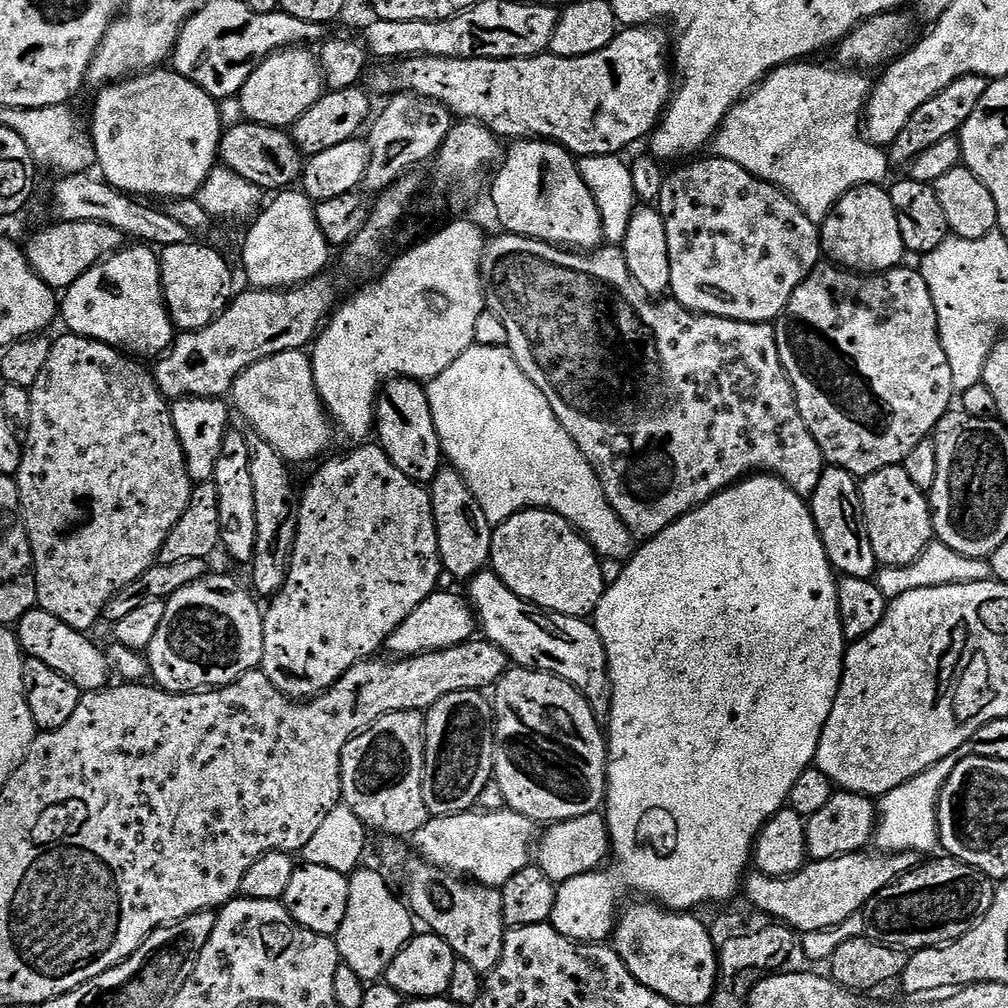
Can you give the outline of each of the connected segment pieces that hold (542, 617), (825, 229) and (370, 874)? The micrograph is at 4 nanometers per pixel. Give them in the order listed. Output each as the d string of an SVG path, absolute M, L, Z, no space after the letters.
M491 570L473 576L466 588L466 599L476 614L483 639L501 648L513 665L539 669L570 682L596 709L597 717L609 715L608 655L595 623L579 616L538 610L535 604L519 600Z
M864 184L846 193L819 229L821 253L829 256L833 265L857 274L889 272L900 264L905 251L894 202L890 202L888 188L878 184Z
M361 866L348 876L349 901L346 902L346 918L335 934L336 949L342 963L350 966L358 978L376 982L398 958L400 951L412 940L412 916L408 908L392 893L390 885L380 872Z

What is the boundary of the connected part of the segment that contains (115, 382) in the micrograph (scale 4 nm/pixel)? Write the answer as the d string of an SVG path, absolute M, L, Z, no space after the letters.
M85 336L55 337L52 340L50 358L46 358L46 367L38 374L38 382L30 389L30 422L26 435L22 440L20 468L14 477L20 491L20 514L24 518L24 529L28 531L28 541L32 547L32 575L36 578L36 603L42 611L61 619L74 630L87 633L104 615L106 602L122 586L130 586L138 574L157 563L161 546L166 542L170 530L182 518L186 506L192 500L194 481L188 474L184 461L184 451L178 442L176 431L172 425L172 410L169 401L156 388L156 379L151 371L143 368L143 363L121 354L109 344L91 340Z

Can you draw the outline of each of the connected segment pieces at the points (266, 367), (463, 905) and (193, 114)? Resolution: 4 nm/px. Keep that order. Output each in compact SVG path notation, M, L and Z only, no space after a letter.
M307 351L283 352L270 358L262 358L262 362L254 362L254 366L247 368L234 382L230 400L234 408L236 403L241 418L252 427L251 431L261 436L289 465L295 466L303 460L314 459L327 450L328 443L332 440L332 432L334 436L334 425L328 413L324 411L324 404L314 386L312 358Z
M412 854L408 860L408 872L412 875L412 884L416 888L422 887L424 883L441 884L449 902L452 903L449 908L421 910L421 918L428 923L427 931L442 937L450 946L450 950L454 950L457 960L470 962L470 966L474 966L474 970L478 970L481 974L492 972L494 966L498 966L498 958L502 958L506 931L500 889L488 888L484 884L475 882L465 882L455 875L445 874L416 854Z
M164 66L105 86L95 95L90 135L97 150L99 175L119 192L137 198L165 196L168 202L193 199L210 170L217 167L220 155L222 108L215 98L206 94L202 86L190 82L190 78Z

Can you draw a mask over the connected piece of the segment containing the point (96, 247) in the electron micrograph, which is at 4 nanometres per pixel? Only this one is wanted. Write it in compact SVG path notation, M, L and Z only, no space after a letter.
M56 222L53 225L53 228L42 229L29 244L26 244L26 255L32 270L54 290L67 290L74 282L78 282L82 274L90 271L95 264L101 264L126 244L125 236L118 229L114 226L106 226L102 222Z

